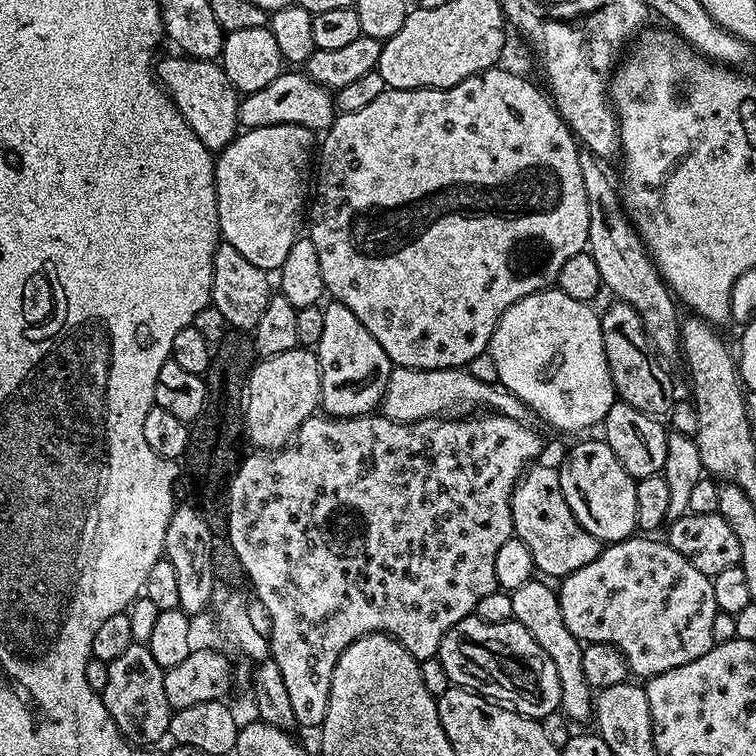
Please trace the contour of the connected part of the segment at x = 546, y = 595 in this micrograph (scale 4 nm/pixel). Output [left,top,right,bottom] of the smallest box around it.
[511,578,594,720]

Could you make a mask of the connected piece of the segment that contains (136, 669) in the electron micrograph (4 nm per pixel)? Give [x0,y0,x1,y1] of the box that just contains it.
[102,642,174,746]

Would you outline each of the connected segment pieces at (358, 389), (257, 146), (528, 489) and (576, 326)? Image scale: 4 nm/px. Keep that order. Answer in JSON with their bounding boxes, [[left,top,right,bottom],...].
[[315,302,394,416],[214,124,314,274],[512,462,602,578],[490,286,618,432]]

